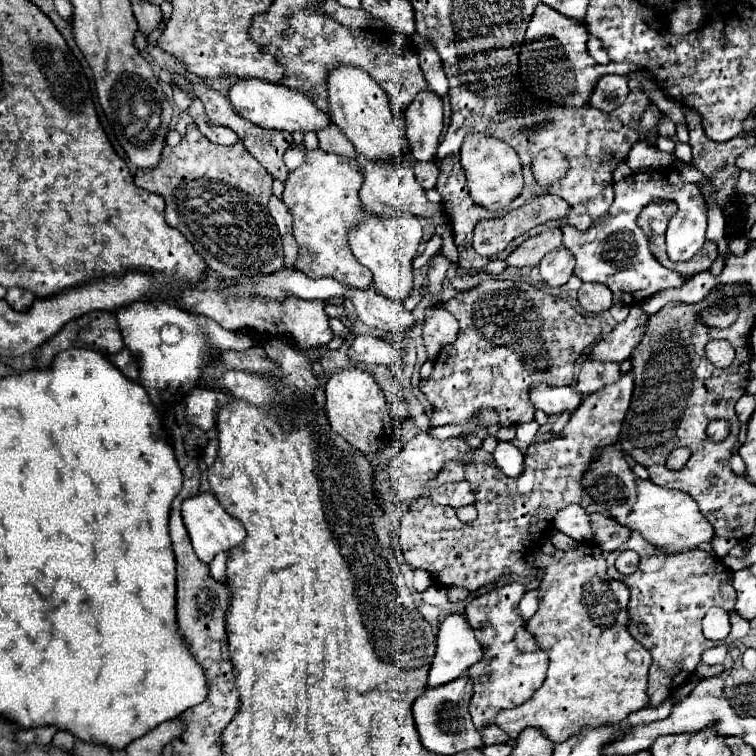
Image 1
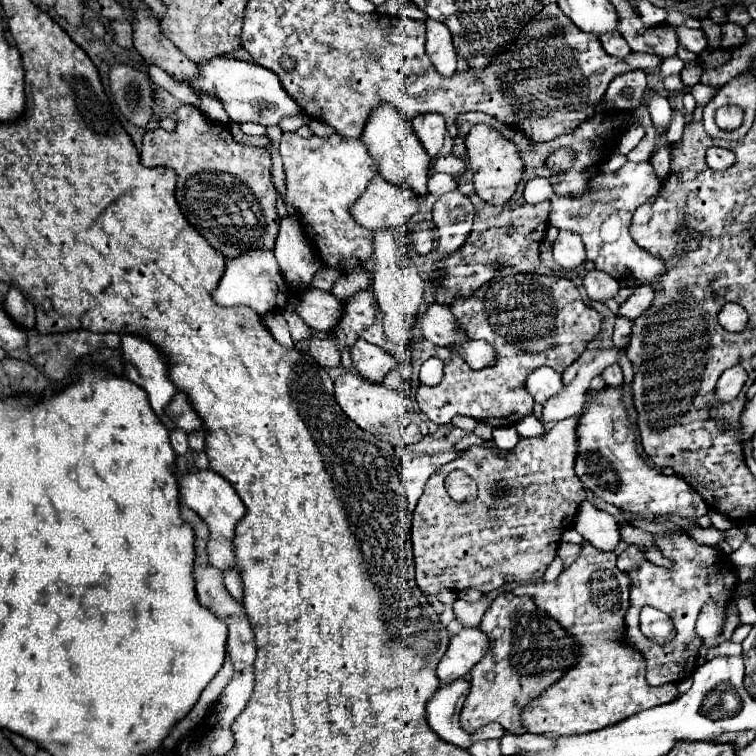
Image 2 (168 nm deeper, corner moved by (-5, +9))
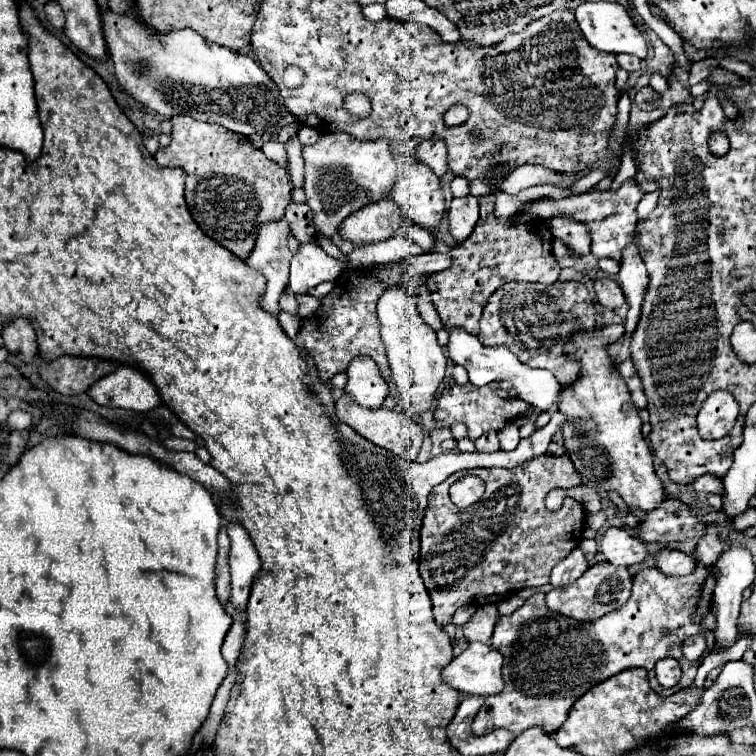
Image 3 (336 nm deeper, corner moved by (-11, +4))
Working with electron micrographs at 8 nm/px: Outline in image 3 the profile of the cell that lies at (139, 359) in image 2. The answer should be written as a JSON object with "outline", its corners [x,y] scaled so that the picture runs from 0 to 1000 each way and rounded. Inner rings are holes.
{"outline":[[[159,481],[148,495],[130,503],[119,516],[119,526],[143,540],[167,540],[177,545],[198,545],[214,534],[201,500],[180,484]]]}

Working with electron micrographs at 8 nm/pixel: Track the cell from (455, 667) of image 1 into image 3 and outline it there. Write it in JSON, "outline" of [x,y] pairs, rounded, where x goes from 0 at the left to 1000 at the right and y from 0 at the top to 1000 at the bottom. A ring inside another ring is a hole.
{"outline":[[[624,849],[585,889],[587,902],[614,918],[648,921],[667,910],[661,862],[646,852]]]}

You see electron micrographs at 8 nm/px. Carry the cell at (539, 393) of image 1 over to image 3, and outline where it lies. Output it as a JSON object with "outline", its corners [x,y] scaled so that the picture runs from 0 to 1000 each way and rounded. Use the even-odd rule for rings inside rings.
{"outline":[[[598,434],[595,437],[595,450],[593,450],[593,474],[603,481],[611,481],[619,489],[622,505],[630,511],[643,511],[648,505],[664,505],[672,503],[677,505],[677,513],[685,516],[685,524],[698,532],[701,537],[712,540],[712,542],[728,542],[743,521],[743,511],[741,505],[733,500],[730,492],[725,489],[706,489],[696,481],[690,481],[672,460],[667,458],[640,458],[635,455],[635,450],[630,444],[624,444],[622,439],[614,439],[614,434]]]}

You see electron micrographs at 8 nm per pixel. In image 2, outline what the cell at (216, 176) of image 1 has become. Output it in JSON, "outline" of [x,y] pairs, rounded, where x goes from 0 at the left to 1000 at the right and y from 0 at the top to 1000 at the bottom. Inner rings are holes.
{"outline":[[[243,139],[233,147],[235,152],[235,160],[233,160],[233,171],[230,173],[217,173],[217,171],[201,171],[190,179],[190,192],[188,192],[188,218],[193,221],[209,221],[209,218],[217,218],[217,221],[228,221],[235,231],[235,245],[233,245],[233,266],[243,282],[243,287],[249,290],[249,295],[280,324],[286,327],[288,332],[296,335],[296,340],[315,340],[325,332],[333,332],[333,329],[362,329],[362,319],[365,319],[365,311],[368,311],[368,300],[370,300],[370,290],[368,290],[368,282],[365,282],[365,266],[368,266],[368,253],[362,250],[360,245],[360,210],[357,210],[357,200],[352,197],[344,197],[344,194],[331,194],[331,192],[320,192],[315,187],[310,187],[304,171],[296,165],[296,163],[288,163],[288,160],[280,160],[275,157],[265,144],[254,142],[254,139]]]}

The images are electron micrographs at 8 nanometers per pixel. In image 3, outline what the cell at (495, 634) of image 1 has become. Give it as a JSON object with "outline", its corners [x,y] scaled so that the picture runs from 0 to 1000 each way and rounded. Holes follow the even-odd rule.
{"outline":[[[921,741],[921,754],[905,765],[884,765],[870,751],[852,751],[836,765],[833,794],[820,807],[802,812],[786,823],[765,823],[738,810],[730,810],[720,799],[720,783],[704,786],[693,796],[693,802],[688,802],[680,812],[661,815],[661,820],[656,823],[656,831],[651,839],[651,854],[659,857],[667,868],[667,884],[664,884],[667,913],[656,921],[640,923],[640,934],[635,937],[630,952],[624,955],[627,974],[640,974],[656,963],[669,963],[680,971],[688,971],[704,960],[717,960],[722,968],[733,968],[749,952],[751,939],[759,931],[759,926],[767,923],[778,910],[839,881],[849,881],[857,886],[860,905],[873,921],[886,921],[902,910],[915,907],[926,873],[921,876],[902,873],[905,868],[897,852],[905,841],[929,839],[929,817],[939,810],[944,775],[947,775],[947,765],[942,762],[942,754],[931,749],[926,741]],[[881,868],[899,873],[899,881],[905,889],[899,902],[892,910],[876,910],[865,897],[865,878]]]}

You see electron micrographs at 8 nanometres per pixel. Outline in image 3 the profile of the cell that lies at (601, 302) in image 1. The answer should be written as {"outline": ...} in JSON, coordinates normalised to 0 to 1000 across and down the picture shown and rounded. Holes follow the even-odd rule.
{"outline":[[[794,368],[786,373],[786,384],[788,384],[788,394],[796,405],[815,410],[817,405],[825,402],[825,386],[820,381],[820,376],[810,368]]]}

